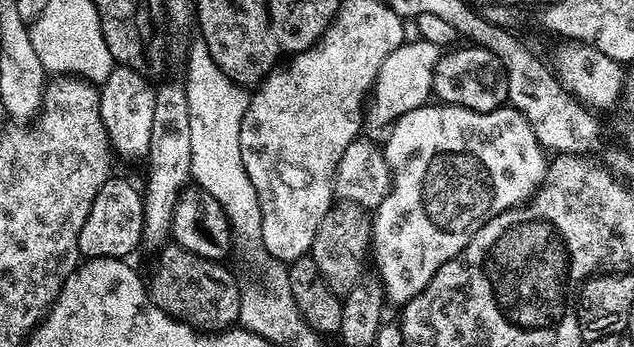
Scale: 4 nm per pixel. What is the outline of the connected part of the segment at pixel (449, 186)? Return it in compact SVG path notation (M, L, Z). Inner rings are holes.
M426 103L397 118L389 131L383 148L393 171L393 187L372 214L371 245L386 298L404 303L419 295L435 271L471 243L479 227L503 211L526 204L544 184L550 158L531 123L512 107L480 113L462 105Z

